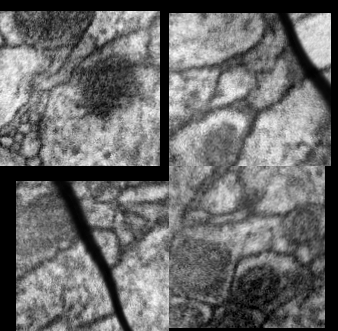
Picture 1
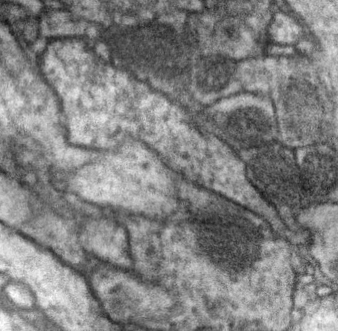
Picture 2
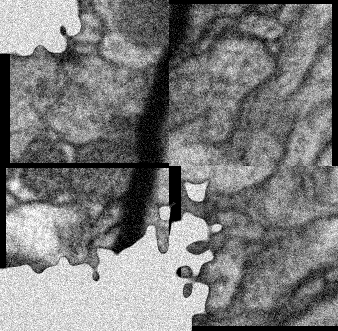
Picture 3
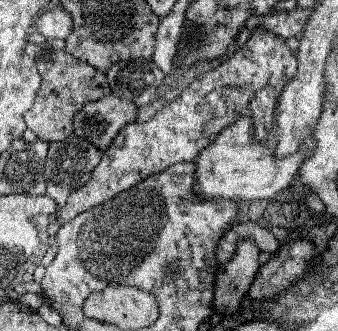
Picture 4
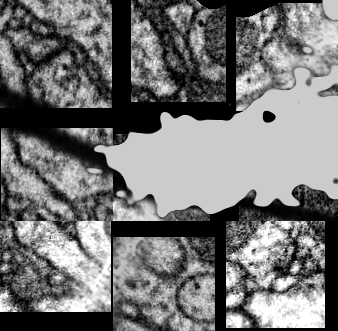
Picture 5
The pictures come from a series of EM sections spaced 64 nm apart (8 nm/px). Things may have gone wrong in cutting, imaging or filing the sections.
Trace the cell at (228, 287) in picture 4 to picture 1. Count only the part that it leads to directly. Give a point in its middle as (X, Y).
(209, 141)

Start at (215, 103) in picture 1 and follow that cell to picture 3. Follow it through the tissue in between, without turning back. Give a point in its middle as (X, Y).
(228, 223)

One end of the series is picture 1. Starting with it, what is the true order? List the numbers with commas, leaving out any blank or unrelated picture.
1, 2, 3, 4, 5

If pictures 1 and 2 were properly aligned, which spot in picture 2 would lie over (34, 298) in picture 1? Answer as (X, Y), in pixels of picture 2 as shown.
(172, 128)

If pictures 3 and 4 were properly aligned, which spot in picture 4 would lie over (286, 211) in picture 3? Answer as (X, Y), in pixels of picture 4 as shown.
(298, 222)

